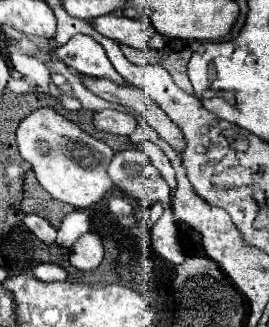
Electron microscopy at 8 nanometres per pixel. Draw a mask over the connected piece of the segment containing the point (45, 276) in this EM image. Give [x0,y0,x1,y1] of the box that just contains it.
[32,264,66,282]

